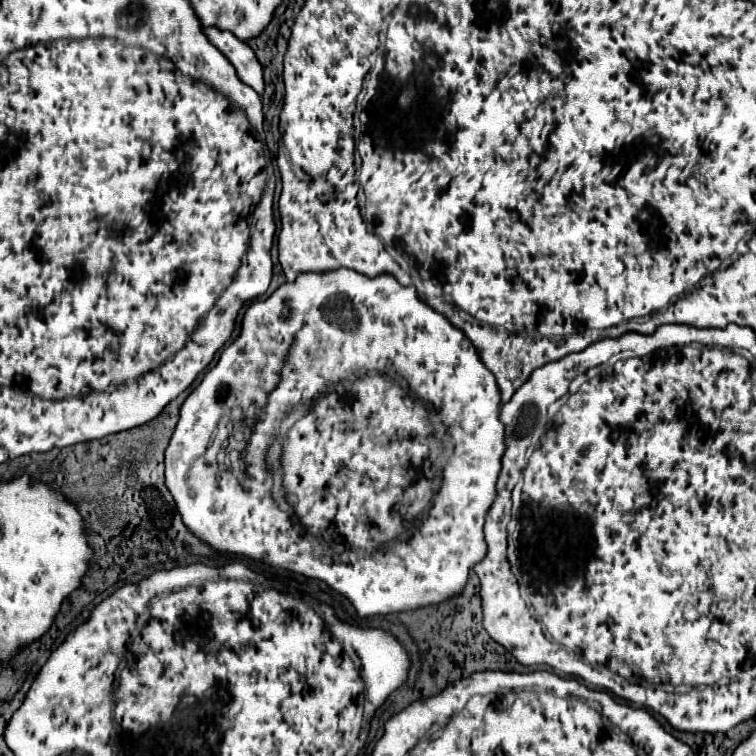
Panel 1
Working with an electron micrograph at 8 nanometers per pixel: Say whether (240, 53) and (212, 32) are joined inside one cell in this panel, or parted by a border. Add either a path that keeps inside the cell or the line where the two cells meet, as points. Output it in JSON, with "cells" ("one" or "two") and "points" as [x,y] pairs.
{"cells":"one","points":[[230,39],[224,38]]}

